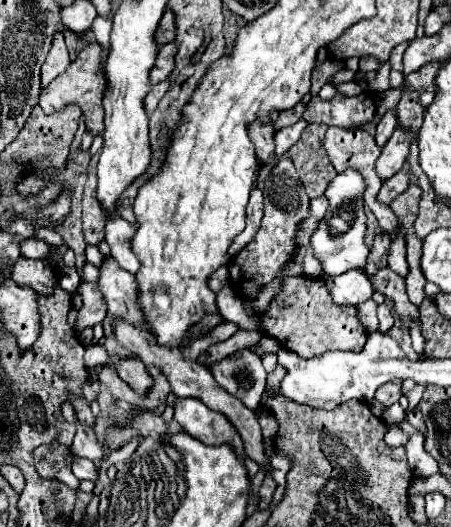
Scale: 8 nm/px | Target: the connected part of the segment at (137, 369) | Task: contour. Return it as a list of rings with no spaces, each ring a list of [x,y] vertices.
[[[125,358],[125,360],[119,360],[115,364],[115,370],[119,372],[119,376],[139,394],[145,394],[153,382],[153,378],[147,374],[145,370],[145,364],[137,358]]]

